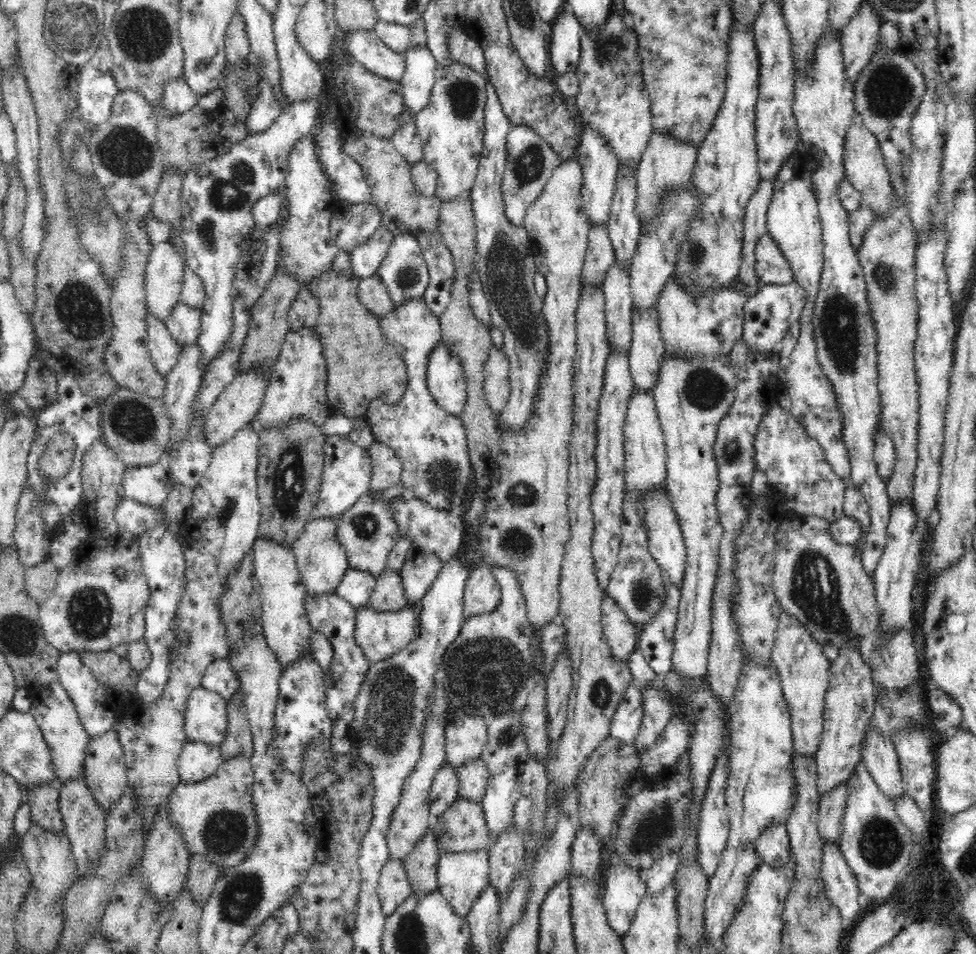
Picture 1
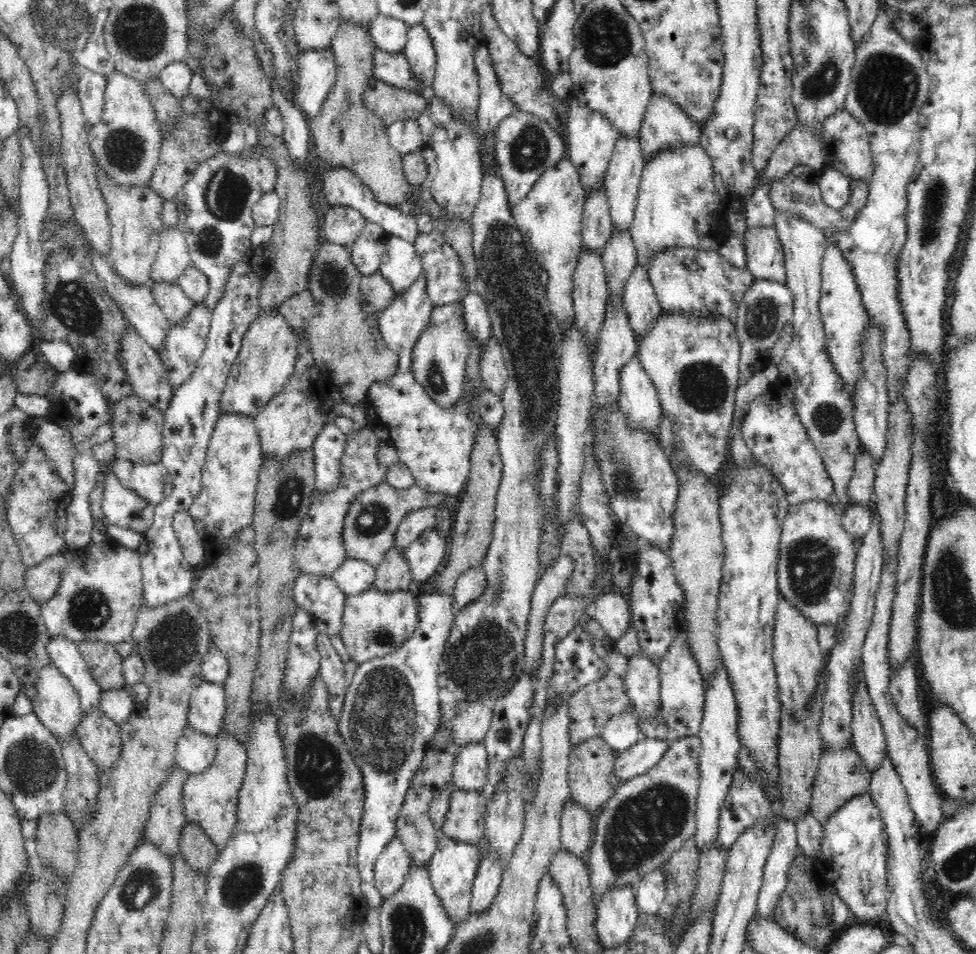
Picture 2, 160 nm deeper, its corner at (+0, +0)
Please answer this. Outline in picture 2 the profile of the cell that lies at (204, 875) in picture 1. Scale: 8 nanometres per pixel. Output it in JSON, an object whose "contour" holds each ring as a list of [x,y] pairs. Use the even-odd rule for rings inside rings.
{"contour":[[[187,820],[181,830],[180,846],[190,868],[207,876],[219,850],[212,839],[204,833],[204,829],[200,828],[198,823]]]}

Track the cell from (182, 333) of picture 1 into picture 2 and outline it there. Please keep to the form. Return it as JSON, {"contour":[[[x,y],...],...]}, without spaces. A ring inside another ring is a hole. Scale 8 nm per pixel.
{"contour":[[[153,283],[151,293],[170,324],[179,323],[193,309],[195,302],[188,298],[176,283]]]}

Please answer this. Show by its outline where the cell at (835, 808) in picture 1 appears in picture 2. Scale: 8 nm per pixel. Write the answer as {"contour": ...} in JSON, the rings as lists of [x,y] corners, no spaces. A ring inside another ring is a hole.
{"contour":[[[854,747],[823,750],[818,768],[813,778],[809,811],[820,824],[825,823],[831,814],[844,806],[844,803],[850,802],[852,798],[860,796],[860,794],[869,792],[871,772],[866,769],[864,761]]]}

